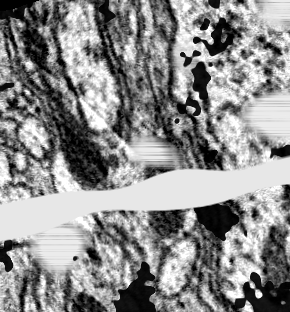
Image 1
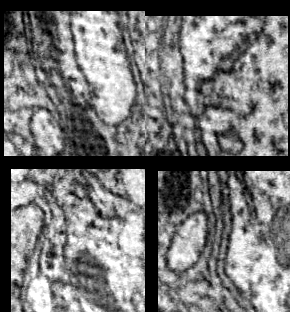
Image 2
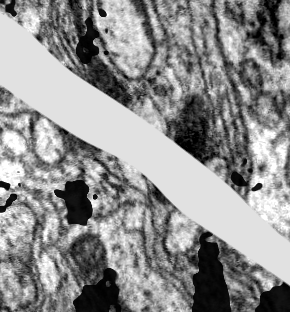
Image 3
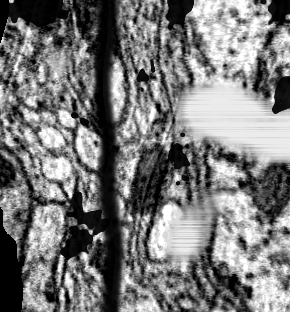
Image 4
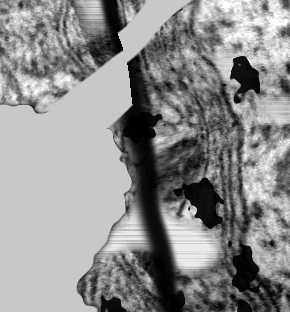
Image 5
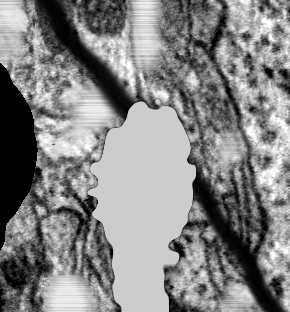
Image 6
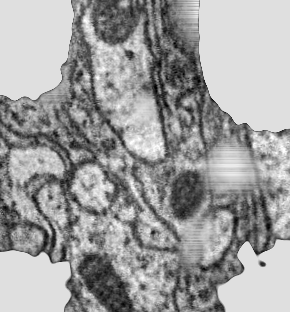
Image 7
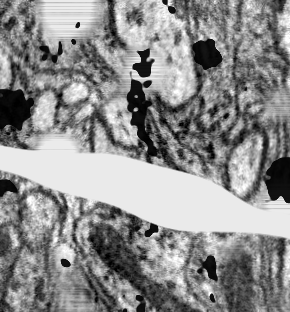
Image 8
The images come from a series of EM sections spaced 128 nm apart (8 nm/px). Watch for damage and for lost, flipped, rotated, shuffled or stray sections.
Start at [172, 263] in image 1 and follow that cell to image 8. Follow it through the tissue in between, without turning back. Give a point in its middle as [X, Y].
[244, 166]

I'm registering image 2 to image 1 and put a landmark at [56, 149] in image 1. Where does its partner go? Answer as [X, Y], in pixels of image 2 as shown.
[62, 141]

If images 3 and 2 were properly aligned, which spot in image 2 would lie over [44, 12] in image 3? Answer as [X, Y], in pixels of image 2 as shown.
[22, 61]

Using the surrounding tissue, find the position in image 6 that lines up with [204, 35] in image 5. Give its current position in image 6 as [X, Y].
[212, 44]

